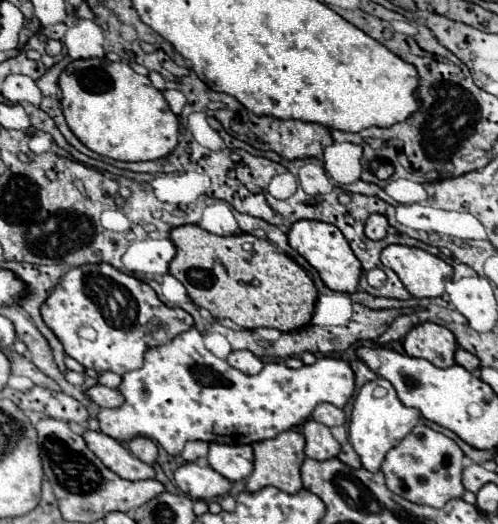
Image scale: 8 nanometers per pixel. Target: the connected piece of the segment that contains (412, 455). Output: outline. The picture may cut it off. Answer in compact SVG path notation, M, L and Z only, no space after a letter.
M421 423L413 427L413 431L395 449L387 453L381 471L391 493L419 505L443 507L447 501L459 499L465 493L461 483L463 457L465 455L461 447L453 439Z

